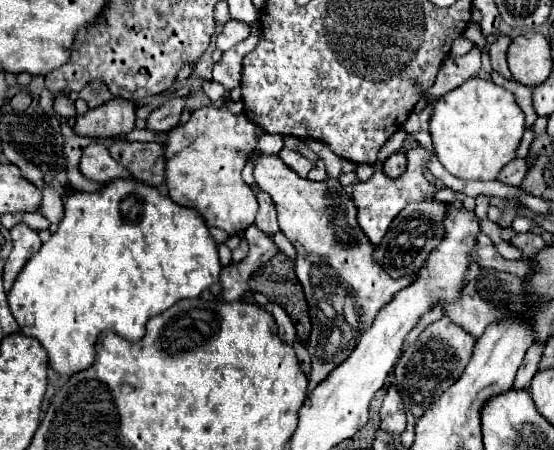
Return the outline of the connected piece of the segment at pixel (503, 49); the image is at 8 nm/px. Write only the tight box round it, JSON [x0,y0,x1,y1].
[489,36,511,78]

